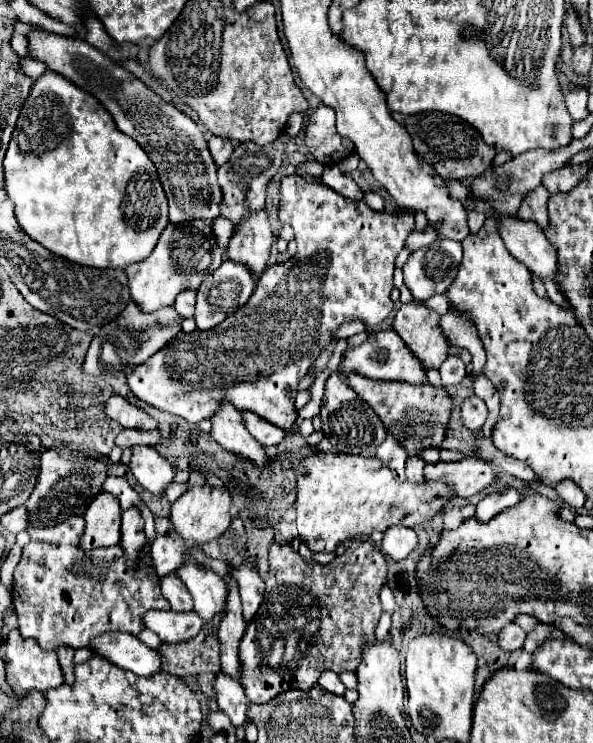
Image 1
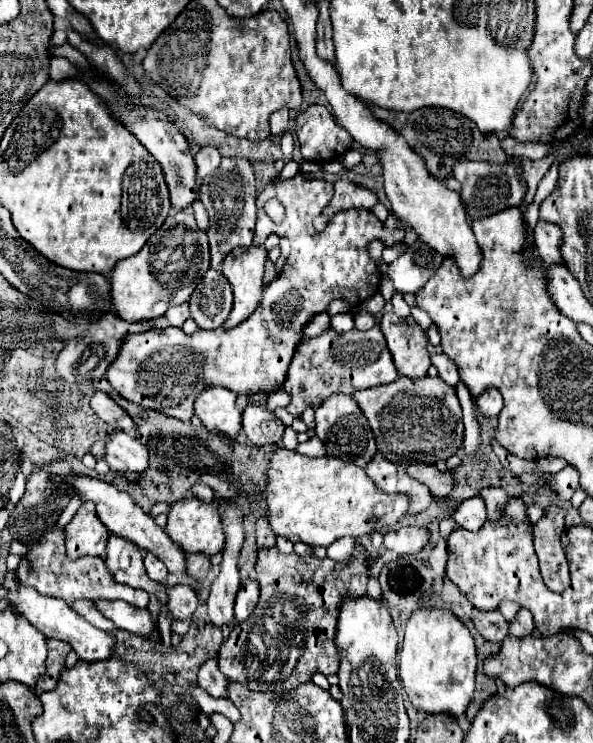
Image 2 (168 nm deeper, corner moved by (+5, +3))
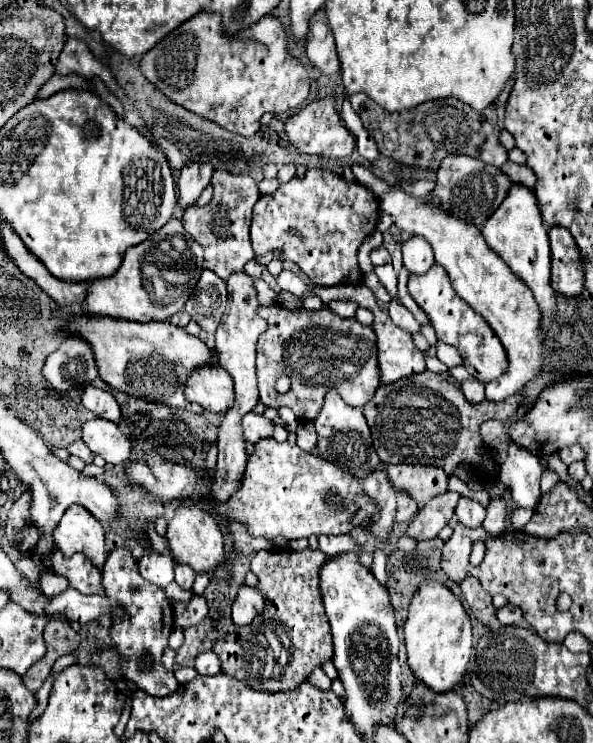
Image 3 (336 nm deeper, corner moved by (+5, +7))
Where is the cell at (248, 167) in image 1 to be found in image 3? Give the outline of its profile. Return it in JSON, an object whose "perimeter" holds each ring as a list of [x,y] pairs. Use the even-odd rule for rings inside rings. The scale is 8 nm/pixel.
{"perimeter":[[[217,169],[211,179],[213,199],[205,207],[187,209],[183,215],[185,231],[203,245],[205,249],[205,269],[215,271],[221,279],[227,279],[233,271],[243,271],[243,265],[255,257],[249,241],[251,209],[259,199],[257,183],[247,175],[233,175],[225,169]]]}

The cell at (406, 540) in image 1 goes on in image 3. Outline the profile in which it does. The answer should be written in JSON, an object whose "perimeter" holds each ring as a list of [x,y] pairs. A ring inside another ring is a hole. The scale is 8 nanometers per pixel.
{"perimeter":[[[443,493],[439,497],[435,497],[433,501],[429,501],[417,515],[415,519],[409,523],[407,527],[407,535],[413,537],[415,541],[425,541],[425,539],[435,539],[437,533],[449,523],[455,505],[459,501],[459,493]]]}

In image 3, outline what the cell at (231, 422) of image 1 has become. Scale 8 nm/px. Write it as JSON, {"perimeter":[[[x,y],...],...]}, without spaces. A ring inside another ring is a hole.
{"perimeter":[[[219,365],[195,369],[185,385],[187,401],[199,403],[205,411],[223,415],[229,407],[233,407],[233,379]]]}

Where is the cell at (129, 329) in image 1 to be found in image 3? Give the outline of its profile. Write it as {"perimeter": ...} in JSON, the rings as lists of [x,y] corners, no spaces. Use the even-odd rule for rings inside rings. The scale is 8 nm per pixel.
{"perimeter":[[[71,335],[47,357],[43,375],[57,391],[69,391],[93,383],[93,379],[99,377],[93,347],[83,337]]]}

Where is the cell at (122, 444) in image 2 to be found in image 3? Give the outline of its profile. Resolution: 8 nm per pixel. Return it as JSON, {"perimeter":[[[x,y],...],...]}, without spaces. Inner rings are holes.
{"perimeter":[[[105,419],[87,421],[83,425],[83,441],[95,455],[101,455],[107,463],[113,465],[127,463],[133,451],[131,441],[119,431],[119,427]]]}

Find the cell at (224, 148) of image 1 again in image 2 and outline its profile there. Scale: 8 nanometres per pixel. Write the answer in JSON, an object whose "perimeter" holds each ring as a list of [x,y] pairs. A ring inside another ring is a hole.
{"perimeter":[[[205,147],[205,149],[197,149],[195,153],[195,165],[197,165],[197,181],[201,183],[207,175],[213,175],[219,167],[219,161],[221,161],[221,155],[217,149],[213,147]]]}

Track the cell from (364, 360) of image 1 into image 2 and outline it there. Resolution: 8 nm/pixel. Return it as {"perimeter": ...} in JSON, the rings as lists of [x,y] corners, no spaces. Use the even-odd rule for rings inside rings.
{"perimeter":[[[373,327],[369,331],[351,329],[345,333],[327,329],[319,337],[303,337],[299,341],[281,391],[291,395],[287,411],[293,417],[301,417],[307,407],[317,409],[325,401],[325,397],[331,397],[335,393],[353,395],[355,391],[393,383],[395,379],[397,369],[393,369],[393,359],[389,357],[389,349],[379,327]]]}

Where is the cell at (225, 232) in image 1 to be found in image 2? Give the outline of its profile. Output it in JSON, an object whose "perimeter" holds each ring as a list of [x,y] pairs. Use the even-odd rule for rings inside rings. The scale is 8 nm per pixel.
{"perimeter":[[[195,199],[195,201],[191,203],[191,211],[193,211],[193,217],[195,217],[195,221],[197,221],[197,227],[199,227],[201,231],[205,231],[205,225],[209,225],[209,221],[207,221],[205,207],[201,205],[199,199]]]}

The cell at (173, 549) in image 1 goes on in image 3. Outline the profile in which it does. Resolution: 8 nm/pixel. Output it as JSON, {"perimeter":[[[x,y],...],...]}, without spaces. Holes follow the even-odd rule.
{"perimeter":[[[145,551],[145,555],[139,559],[139,573],[149,583],[155,583],[159,587],[167,587],[173,581],[173,567],[175,561],[167,551],[165,553]]]}

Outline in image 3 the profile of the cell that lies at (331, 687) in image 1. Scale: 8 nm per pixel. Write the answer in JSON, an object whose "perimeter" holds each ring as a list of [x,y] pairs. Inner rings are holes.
{"perimeter":[[[315,669],[315,673],[309,677],[309,681],[313,681],[313,685],[319,687],[319,689],[329,689],[331,687],[331,679],[325,675],[323,669]]]}

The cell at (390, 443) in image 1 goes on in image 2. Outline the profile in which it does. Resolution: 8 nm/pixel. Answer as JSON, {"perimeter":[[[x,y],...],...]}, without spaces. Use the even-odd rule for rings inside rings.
{"perimeter":[[[379,453],[373,457],[373,461],[369,461],[367,465],[367,475],[369,479],[385,493],[397,493],[397,467],[389,465],[389,461],[385,461],[385,457],[381,457]]]}

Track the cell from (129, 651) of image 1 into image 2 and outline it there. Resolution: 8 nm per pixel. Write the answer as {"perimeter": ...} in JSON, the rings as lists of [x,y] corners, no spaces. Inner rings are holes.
{"perimeter":[[[5,573],[5,579],[1,583],[1,587],[7,589],[7,599],[9,603],[21,613],[25,615],[25,619],[37,627],[45,637],[53,637],[53,639],[61,639],[61,641],[67,641],[73,651],[79,655],[81,661],[103,661],[111,655],[113,651],[113,637],[105,631],[99,631],[95,629],[91,623],[87,623],[81,615],[77,615],[65,601],[57,599],[57,597],[47,597],[47,595],[41,595],[37,589],[33,587],[27,587],[27,585],[21,585],[17,581],[17,577],[13,573]]]}

